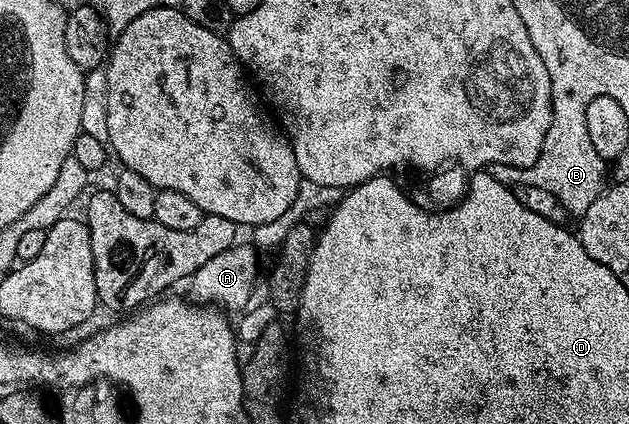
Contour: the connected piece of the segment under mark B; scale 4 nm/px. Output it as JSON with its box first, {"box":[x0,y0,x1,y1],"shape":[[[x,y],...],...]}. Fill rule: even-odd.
{"box":[520,129,607,217],"shape":[[[559,129],[559,133],[549,133],[545,148],[532,167],[520,172],[520,182],[524,185],[539,185],[547,189],[547,193],[555,193],[555,197],[559,197],[569,210],[570,216],[580,217],[595,202],[595,197],[606,190],[605,167],[607,160],[599,157],[591,137],[585,131]]]}

